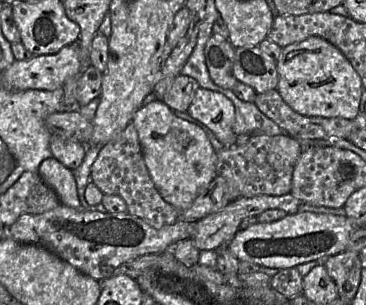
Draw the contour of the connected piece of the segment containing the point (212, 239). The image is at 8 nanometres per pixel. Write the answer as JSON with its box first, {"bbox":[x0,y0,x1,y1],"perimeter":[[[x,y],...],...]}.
{"bbox":[192,193,301,250],"perimeter":[[[291,193],[281,196],[259,195],[250,198],[240,198],[232,201],[222,210],[210,214],[207,217],[199,220],[195,224],[192,239],[194,245],[200,250],[215,250],[219,248],[227,248],[227,245],[232,240],[234,235],[241,229],[241,223],[249,217],[257,217],[266,210],[280,209],[288,215],[298,213],[301,202],[296,199]]]}

